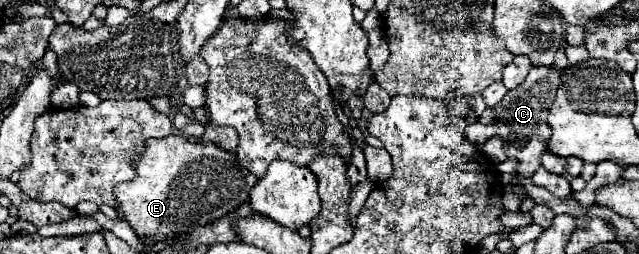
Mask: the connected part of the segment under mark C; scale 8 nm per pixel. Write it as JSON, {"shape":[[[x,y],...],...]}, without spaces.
{"shape":[[[531,68],[525,82],[509,92],[501,104],[495,106],[497,112],[497,124],[495,124],[495,134],[503,138],[503,148],[507,158],[517,160],[517,170],[515,170],[515,180],[511,182],[513,188],[505,190],[501,200],[505,210],[509,212],[519,212],[521,202],[529,196],[527,190],[523,188],[523,180],[531,178],[535,174],[535,170],[541,166],[539,164],[539,156],[545,152],[545,140],[549,138],[549,130],[547,130],[547,114],[549,114],[549,106],[553,104],[555,92],[561,84],[561,72],[553,70],[553,68]]]}

